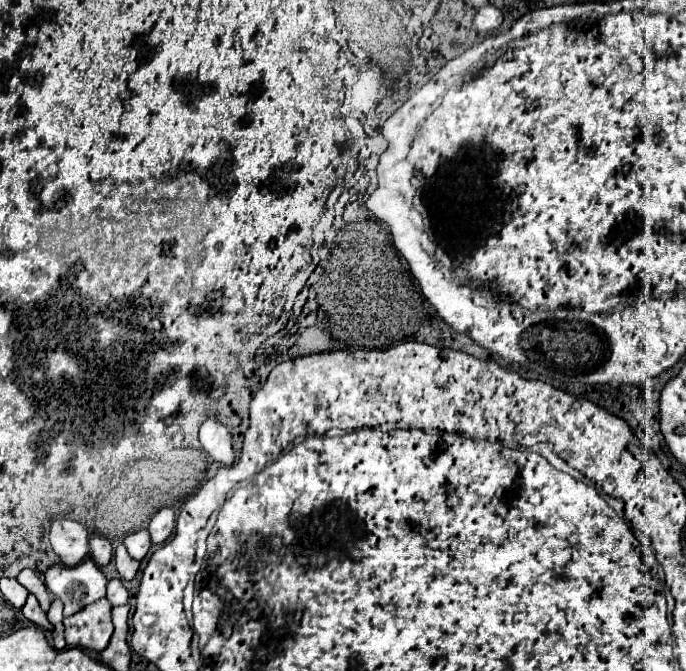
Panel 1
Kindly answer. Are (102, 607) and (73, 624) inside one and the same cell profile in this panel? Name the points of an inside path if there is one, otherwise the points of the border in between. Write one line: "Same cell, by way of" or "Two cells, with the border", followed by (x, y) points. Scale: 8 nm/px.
Same cell, by way of (86, 616)

